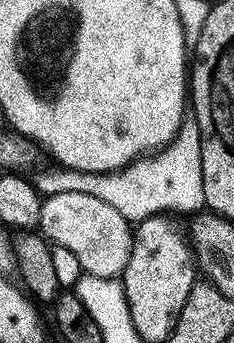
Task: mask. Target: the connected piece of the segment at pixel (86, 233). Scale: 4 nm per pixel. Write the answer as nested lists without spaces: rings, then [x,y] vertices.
[[[67,192],[42,199],[42,218],[38,229],[45,240],[58,246],[66,246],[78,258],[81,273],[107,280],[123,273],[132,249],[133,229],[130,221],[114,206],[102,202],[90,194]]]

